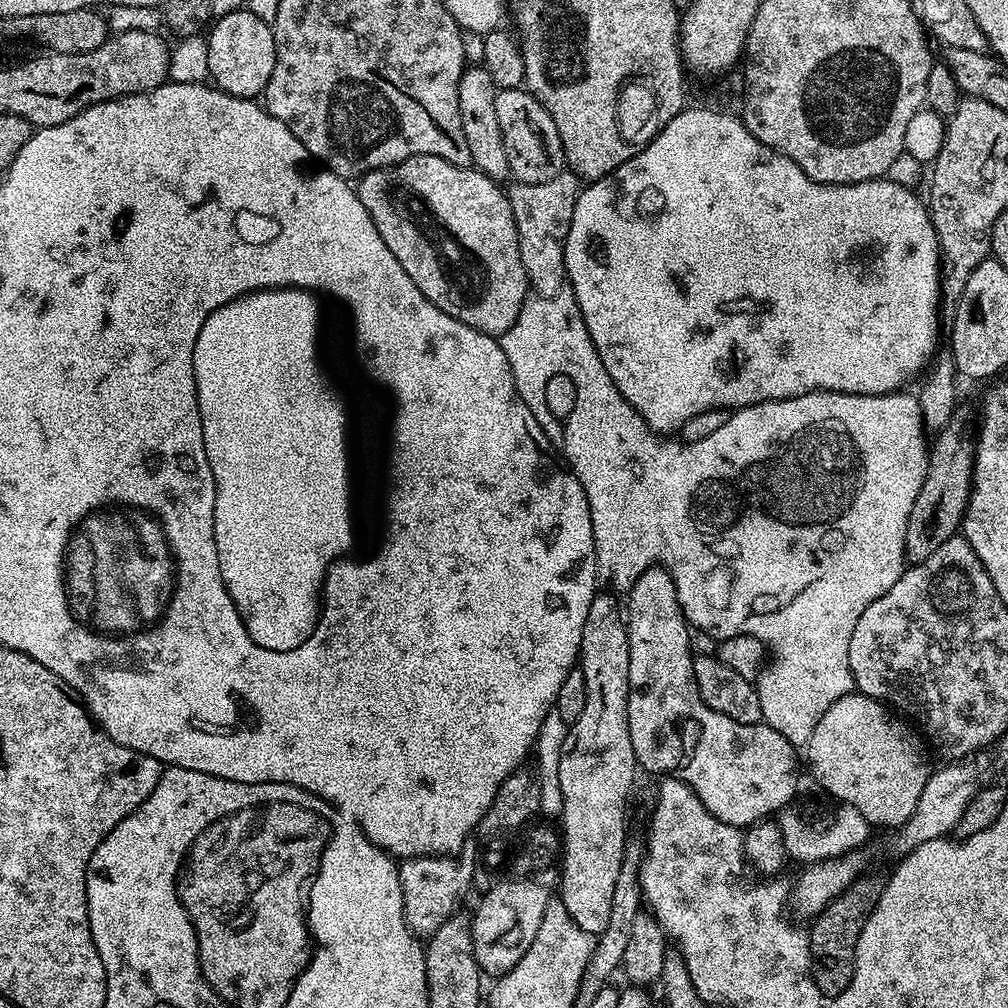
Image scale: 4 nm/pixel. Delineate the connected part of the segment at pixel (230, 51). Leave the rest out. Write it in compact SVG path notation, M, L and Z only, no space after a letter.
M241 6L235 12L215 17L216 25L206 32L208 75L211 83L226 94L255 101L270 82L270 74L274 74L276 47L271 23L246 8Z

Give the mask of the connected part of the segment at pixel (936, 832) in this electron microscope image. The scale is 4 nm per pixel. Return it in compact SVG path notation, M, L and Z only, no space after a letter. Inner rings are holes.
M948 762L943 765L945 768L937 767L931 773L917 805L914 806L913 813L904 824L891 833L892 852L896 858L908 856L918 846L922 846L922 842L947 837L955 829L958 818L982 787L981 781L976 781L975 766L968 763L972 762Z

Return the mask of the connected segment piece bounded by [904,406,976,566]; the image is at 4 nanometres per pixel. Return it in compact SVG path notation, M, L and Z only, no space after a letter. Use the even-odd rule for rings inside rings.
M964 406L957 407L950 422L939 429L937 436L940 437L931 441L928 450L928 469L922 490L918 490L914 510L910 510L910 518L906 522L904 558L912 566L922 566L926 558L930 558L930 554L942 546L942 542L961 531L964 511L968 509L968 499L972 493L972 467L976 450L973 441L968 441L968 412Z

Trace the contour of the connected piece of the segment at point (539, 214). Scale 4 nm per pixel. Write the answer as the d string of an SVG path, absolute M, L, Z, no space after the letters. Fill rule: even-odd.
M565 170L547 182L515 181L510 186L506 191L518 230L519 253L529 287L537 296L553 297L566 286L564 240L569 233L570 218L573 217L576 197L580 190L579 177L573 175L570 170Z

